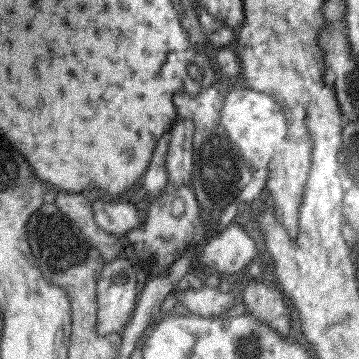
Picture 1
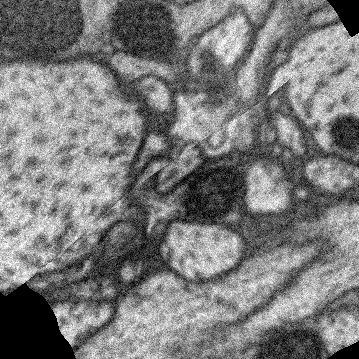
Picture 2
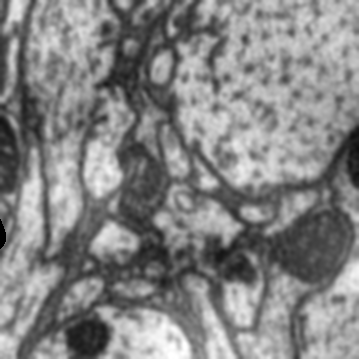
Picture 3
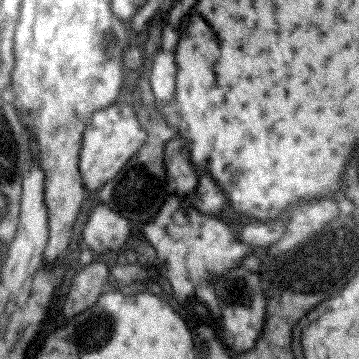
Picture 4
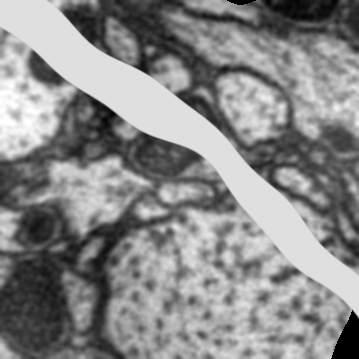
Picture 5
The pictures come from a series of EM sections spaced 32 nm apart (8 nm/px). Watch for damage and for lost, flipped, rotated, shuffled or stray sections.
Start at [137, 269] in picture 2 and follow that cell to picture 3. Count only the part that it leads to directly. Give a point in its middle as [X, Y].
[131, 46]

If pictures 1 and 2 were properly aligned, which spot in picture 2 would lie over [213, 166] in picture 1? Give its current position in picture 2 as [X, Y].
[206, 190]

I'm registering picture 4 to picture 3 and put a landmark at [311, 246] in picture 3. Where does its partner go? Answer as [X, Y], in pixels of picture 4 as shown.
[323, 260]

